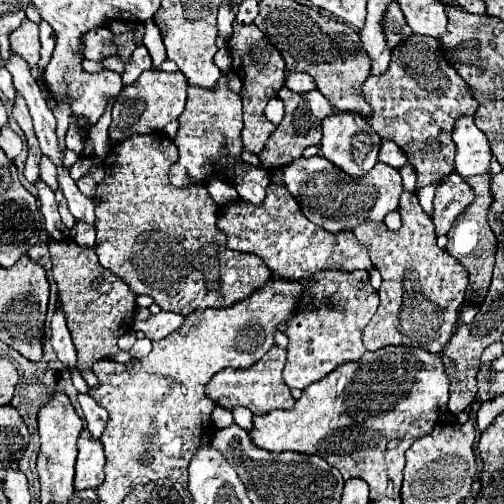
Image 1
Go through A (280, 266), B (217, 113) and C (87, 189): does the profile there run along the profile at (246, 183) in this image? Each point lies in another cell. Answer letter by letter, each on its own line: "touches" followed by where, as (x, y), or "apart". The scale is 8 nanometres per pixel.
A: touches (261, 202)
B: touches (234, 171)
C: apart

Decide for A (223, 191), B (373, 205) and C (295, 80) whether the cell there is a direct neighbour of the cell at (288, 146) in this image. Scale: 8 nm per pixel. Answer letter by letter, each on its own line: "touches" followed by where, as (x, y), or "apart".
A: apart
B: touches (290, 161)
C: touches (297, 93)

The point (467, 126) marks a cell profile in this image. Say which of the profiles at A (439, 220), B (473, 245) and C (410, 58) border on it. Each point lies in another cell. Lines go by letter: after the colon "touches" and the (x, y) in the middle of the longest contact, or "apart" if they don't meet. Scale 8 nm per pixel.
A: touches (458, 173)
B: touches (476, 174)
C: touches (451, 138)

